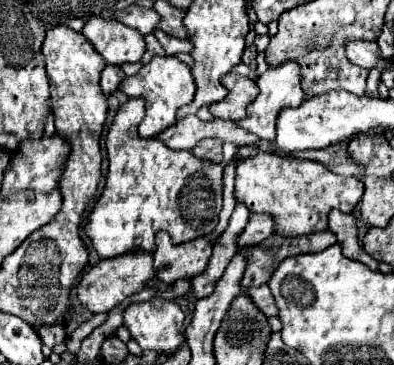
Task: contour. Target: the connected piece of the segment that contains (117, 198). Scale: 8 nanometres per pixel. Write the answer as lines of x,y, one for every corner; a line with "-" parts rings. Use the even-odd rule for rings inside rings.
132,98
126,104
120,106
120,110
114,116
114,122
106,136
106,150
108,150
108,176
106,186
92,208
88,222
84,226
86,236
90,238
94,250
98,256
112,258
122,256
126,252
154,252
154,236
160,230
166,230
174,244
184,244
200,236
208,236
214,232
218,224
218,214
222,210
222,166
204,162
196,158
192,152
172,152
170,148
164,148
156,138
140,138
138,136
138,124
144,118
144,100

